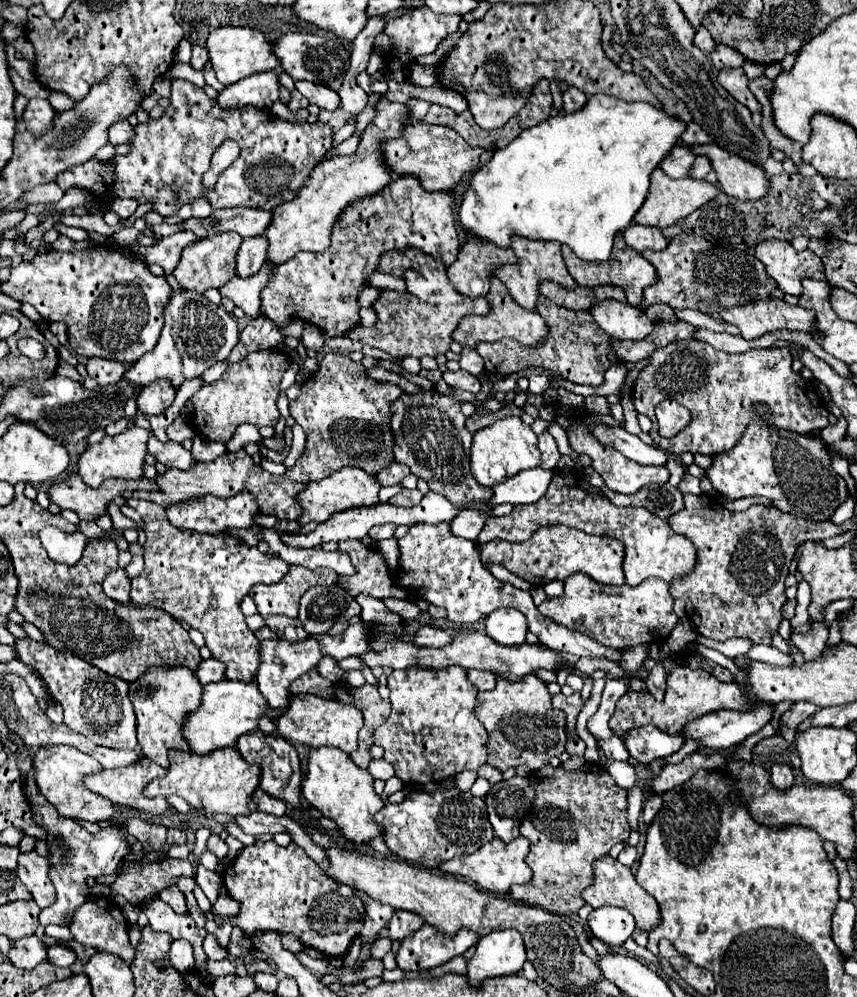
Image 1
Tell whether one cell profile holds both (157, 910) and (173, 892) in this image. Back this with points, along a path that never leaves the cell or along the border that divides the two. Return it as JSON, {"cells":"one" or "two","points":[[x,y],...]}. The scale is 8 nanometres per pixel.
{"cells":"two","points":[[158,896],[162,901],[165,901],[176,913],[179,913],[180,915],[187,914]]}

